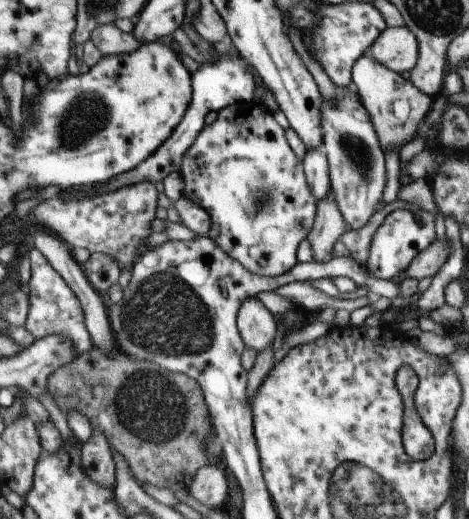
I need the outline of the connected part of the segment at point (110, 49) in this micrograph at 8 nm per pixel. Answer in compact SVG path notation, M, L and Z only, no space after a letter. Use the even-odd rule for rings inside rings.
M113 23L100 24L90 32L90 41L105 55L118 55L133 52L140 44L131 33L124 33Z

